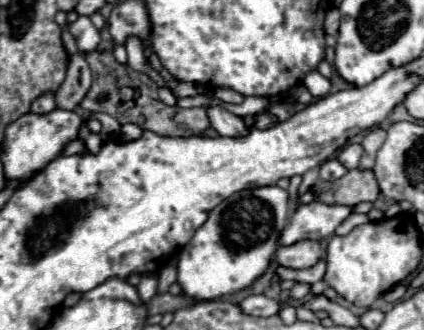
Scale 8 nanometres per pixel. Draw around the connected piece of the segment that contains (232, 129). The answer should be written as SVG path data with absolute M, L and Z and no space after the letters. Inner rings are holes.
M207 107L207 115L211 121L211 127L221 135L221 137L243 137L249 133L249 127L245 121L223 107Z

